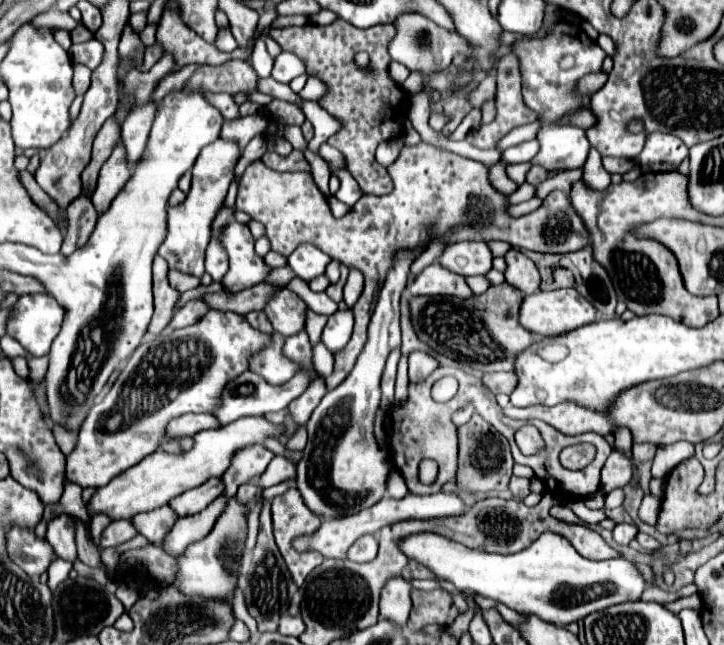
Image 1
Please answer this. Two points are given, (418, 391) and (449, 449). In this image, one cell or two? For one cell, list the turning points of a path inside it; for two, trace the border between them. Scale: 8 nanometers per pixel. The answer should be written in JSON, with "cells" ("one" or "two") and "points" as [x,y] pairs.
{"cells":"one","points":[[429,420]]}

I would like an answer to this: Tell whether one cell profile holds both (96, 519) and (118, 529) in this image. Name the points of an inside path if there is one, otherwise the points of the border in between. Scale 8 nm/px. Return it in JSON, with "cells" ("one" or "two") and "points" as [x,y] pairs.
{"cells":"two","points":[[97,544],[98,539],[100,539],[101,534],[103,533],[103,530],[105,530],[105,528],[112,521]]}

